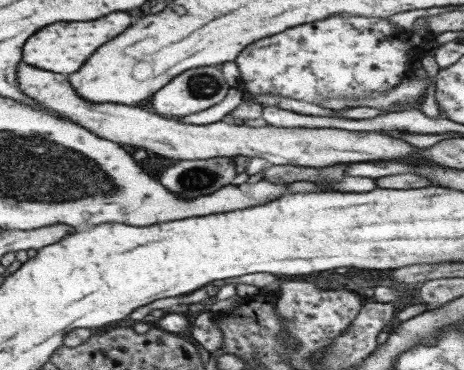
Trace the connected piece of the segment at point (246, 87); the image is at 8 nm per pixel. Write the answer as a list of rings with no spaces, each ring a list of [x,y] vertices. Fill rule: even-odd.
[[[327,17],[323,21],[298,25],[272,37],[247,45],[234,59],[240,71],[237,89],[247,98],[272,93],[314,103],[333,97],[363,99],[391,90],[403,78],[414,73],[415,60],[420,59],[426,43],[435,36],[429,31],[427,19],[415,19],[411,30],[395,27],[381,17]]]

